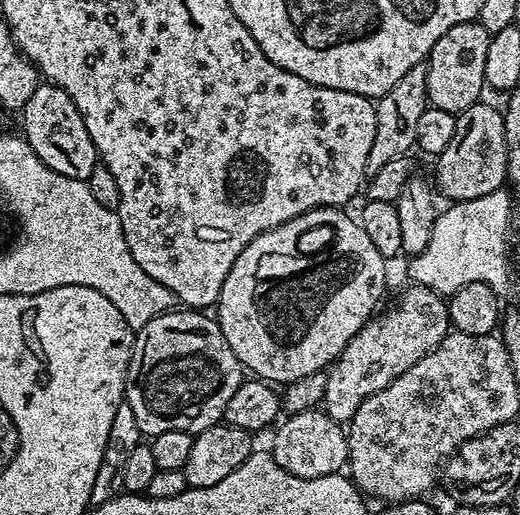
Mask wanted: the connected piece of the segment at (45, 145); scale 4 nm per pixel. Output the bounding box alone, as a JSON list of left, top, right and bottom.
[22,81,98,180]

